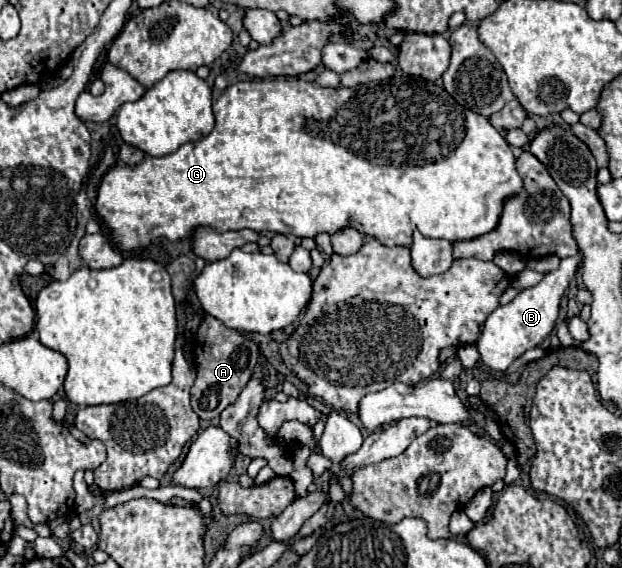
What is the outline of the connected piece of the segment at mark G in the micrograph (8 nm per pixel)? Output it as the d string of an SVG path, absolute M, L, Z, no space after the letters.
M395 75L389 83L365 83L355 85L353 89L325 89L317 83L307 83L297 77L271 77L271 79L251 79L239 81L227 87L221 97L213 103L215 113L215 129L197 143L185 143L175 153L163 157L145 157L145 161L131 169L131 167L113 167L103 177L99 185L99 195L95 203L97 215L103 219L103 225L113 233L115 243L121 251L135 251L147 247L157 237L167 237L171 241L179 241L191 235L191 231L199 225L209 225L223 231L239 231L239 229L253 229L257 233L271 231L281 235L293 235L299 239L311 237L315 239L319 233L337 233L345 227L355 227L359 233L369 235L383 245L405 245L413 243L413 231L421 231L425 237L431 239L447 239L447 241L471 241L473 237L481 237L491 233L501 219L501 209L509 197L515 197L523 189L523 181L515 169L515 157L505 141L505 137L489 123L487 117L477 115L465 107L461 107L449 93L445 93L441 83L425 81L421 77L409 75Z

